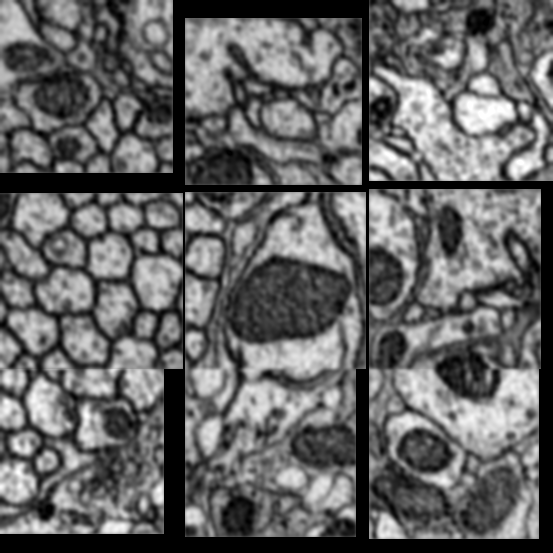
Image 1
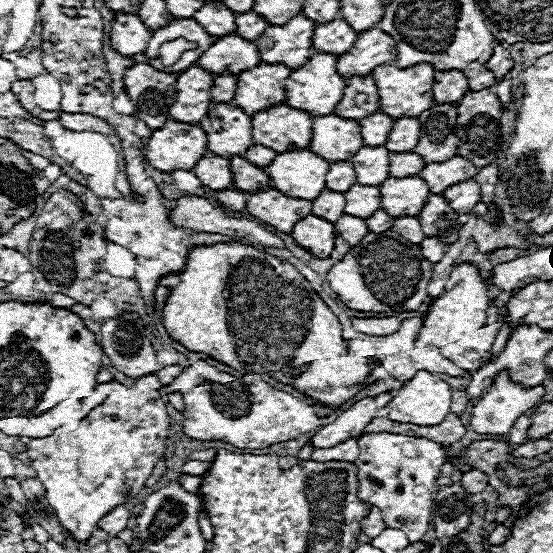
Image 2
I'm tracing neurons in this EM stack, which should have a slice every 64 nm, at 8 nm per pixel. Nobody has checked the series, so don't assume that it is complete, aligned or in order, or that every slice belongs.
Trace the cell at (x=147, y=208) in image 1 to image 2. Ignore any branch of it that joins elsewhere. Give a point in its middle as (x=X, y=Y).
(x=361, y=201)

